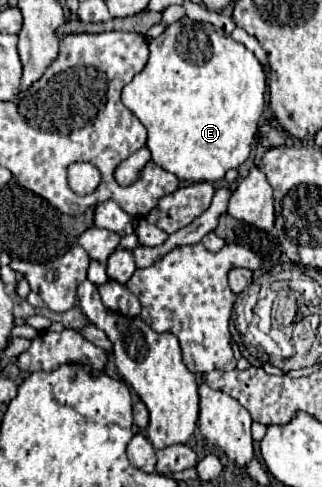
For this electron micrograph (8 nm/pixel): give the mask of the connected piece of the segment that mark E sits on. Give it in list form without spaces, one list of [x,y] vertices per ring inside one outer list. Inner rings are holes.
[[[181,18],[179,22],[175,24],[169,24],[167,30],[149,42],[149,60],[145,64],[145,68],[135,74],[135,78],[123,88],[123,104],[139,118],[139,122],[145,126],[147,130],[147,148],[151,150],[151,156],[153,156],[153,162],[175,174],[179,180],[185,180],[185,182],[219,182],[225,178],[225,172],[229,168],[239,168],[247,156],[249,156],[249,150],[251,150],[251,142],[255,138],[255,132],[257,132],[257,124],[259,124],[259,118],[265,110],[265,92],[267,92],[267,82],[265,82],[265,70],[261,66],[261,62],[255,58],[253,52],[249,52],[243,44],[235,42],[229,34],[225,34],[223,30],[219,28],[213,28],[211,24],[201,24],[201,22],[195,22],[191,18]]]

